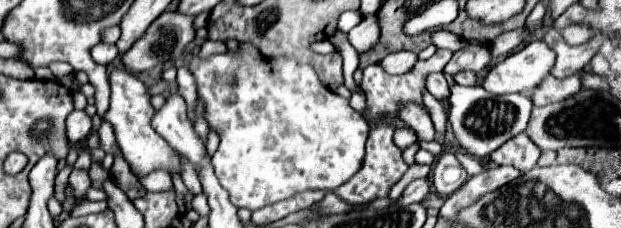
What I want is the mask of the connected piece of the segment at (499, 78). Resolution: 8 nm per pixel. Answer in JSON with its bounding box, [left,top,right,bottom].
[483,41,555,95]

